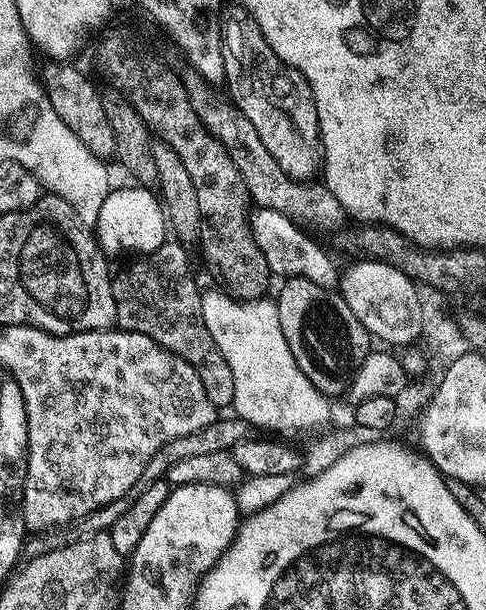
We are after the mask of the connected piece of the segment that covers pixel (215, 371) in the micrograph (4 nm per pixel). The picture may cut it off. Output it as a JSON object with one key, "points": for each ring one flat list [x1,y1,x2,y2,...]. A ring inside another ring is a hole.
{"points":[[167,241,159,245,159,249,138,258,141,260,126,271,112,276,116,326,123,331,143,333,163,349,187,361,187,365,199,373,199,381,203,381,203,390,211,405,229,409,235,397,235,377,231,377,231,365,227,365,227,357,223,357,221,347,215,345,215,337,203,321,203,291,193,280,189,255,184,250,188,251,180,242]]}

